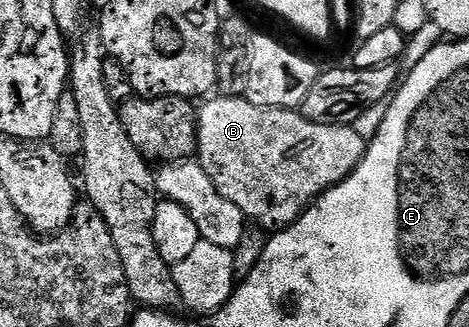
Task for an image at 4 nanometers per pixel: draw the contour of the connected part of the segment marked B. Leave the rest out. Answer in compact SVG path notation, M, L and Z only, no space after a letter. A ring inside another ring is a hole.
M214 95L203 100L196 109L196 160L198 164L204 167L208 179L212 179L216 191L220 191L220 195L224 195L224 199L228 199L228 203L236 203L236 207L240 207L240 211L246 216L247 222L254 224L255 221L260 228L270 229L269 231L281 231L288 228L301 217L303 211L315 199L327 193L332 186L339 185L362 161L363 155L366 154L367 144L368 141L356 133L353 125L312 123L308 118L302 116L301 112L292 109L261 109L256 103L246 100L245 96Z

